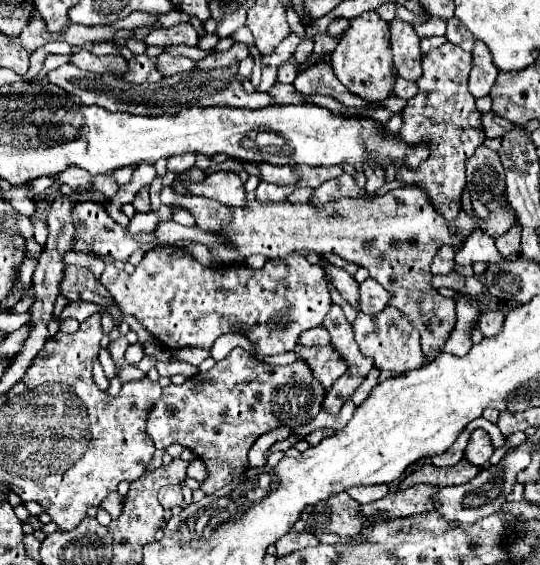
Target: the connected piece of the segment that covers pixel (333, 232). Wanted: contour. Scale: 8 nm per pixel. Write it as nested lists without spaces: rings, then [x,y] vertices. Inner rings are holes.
[[[399,187],[393,189],[389,193],[385,193],[383,197],[365,197],[365,199],[341,199],[335,201],[333,207],[323,207],[323,211],[315,211],[309,203],[305,205],[291,205],[289,201],[283,203],[261,203],[257,199],[249,199],[249,205],[245,209],[233,209],[233,223],[223,227],[221,237],[225,241],[229,241],[231,245],[235,245],[235,249],[239,249],[239,253],[243,257],[261,253],[265,257],[287,257],[289,253],[315,253],[315,255],[325,255],[325,253],[337,253],[347,261],[353,261],[361,267],[365,267],[369,271],[369,277],[375,279],[379,285],[383,285],[391,297],[387,301],[389,307],[399,309],[409,323],[421,333],[421,347],[423,347],[423,355],[427,357],[427,361],[433,361],[441,355],[441,349],[445,345],[445,341],[449,339],[451,331],[455,329],[455,299],[445,299],[437,293],[437,289],[429,283],[431,279],[431,271],[429,265],[435,257],[435,253],[439,251],[441,245],[451,245],[451,247],[461,247],[461,243],[467,241],[467,237],[473,233],[475,227],[479,227],[483,233],[491,235],[493,239],[505,235],[513,223],[517,221],[517,213],[515,209],[511,209],[509,203],[497,207],[495,211],[489,213],[489,219],[481,219],[475,217],[471,213],[465,213],[463,209],[459,211],[457,219],[455,219],[455,227],[457,227],[457,235],[449,231],[449,225],[445,221],[445,217],[435,209],[433,201],[427,197],[427,193],[419,187]]]

